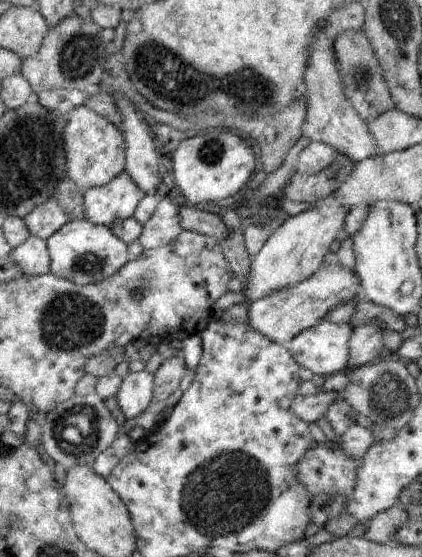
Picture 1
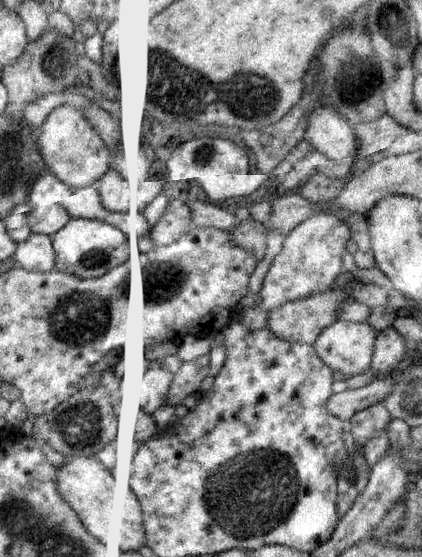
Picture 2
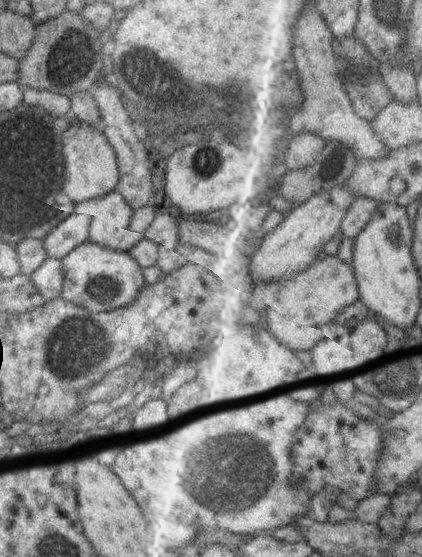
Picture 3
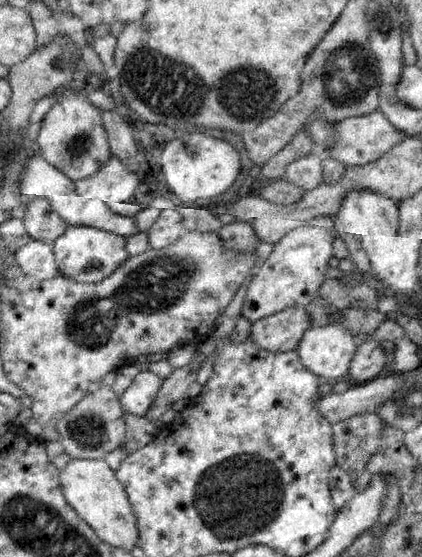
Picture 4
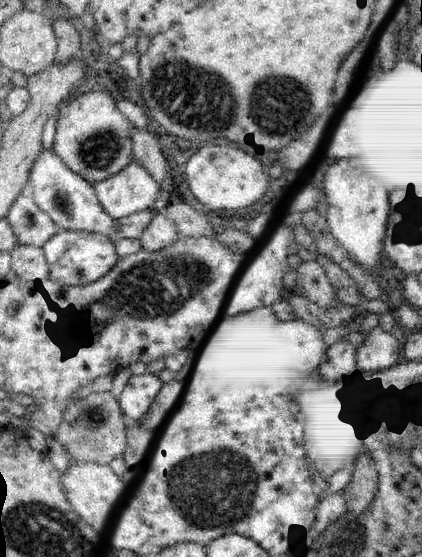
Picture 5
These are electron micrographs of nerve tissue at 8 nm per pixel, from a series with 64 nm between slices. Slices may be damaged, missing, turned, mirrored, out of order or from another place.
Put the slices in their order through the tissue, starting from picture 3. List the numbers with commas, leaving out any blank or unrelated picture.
3, 1, 2, 4, 5

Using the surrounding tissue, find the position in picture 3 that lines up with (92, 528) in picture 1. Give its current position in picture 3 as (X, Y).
(96, 519)

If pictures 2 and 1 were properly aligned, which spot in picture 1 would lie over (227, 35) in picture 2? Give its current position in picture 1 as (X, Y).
(230, 30)

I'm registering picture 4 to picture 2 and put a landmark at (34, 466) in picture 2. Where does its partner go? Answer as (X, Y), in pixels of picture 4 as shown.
(43, 471)

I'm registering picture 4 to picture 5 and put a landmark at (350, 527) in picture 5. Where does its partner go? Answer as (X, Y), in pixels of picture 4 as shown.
(373, 533)

